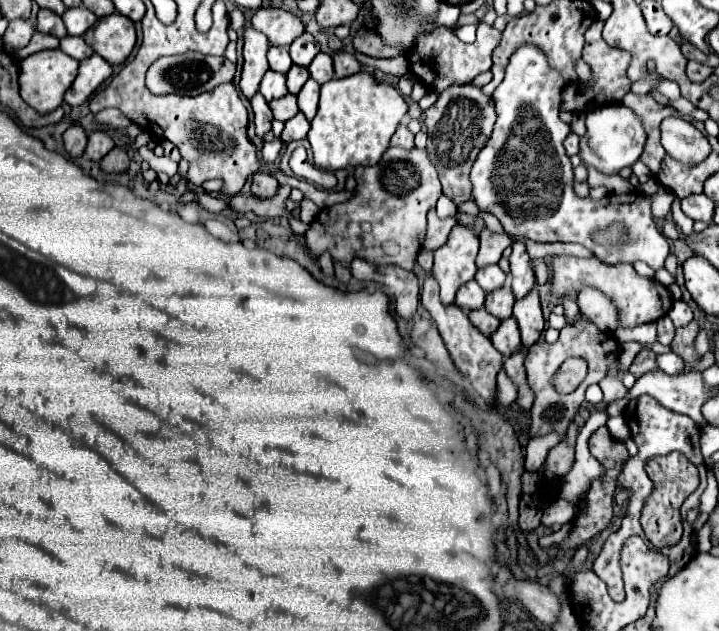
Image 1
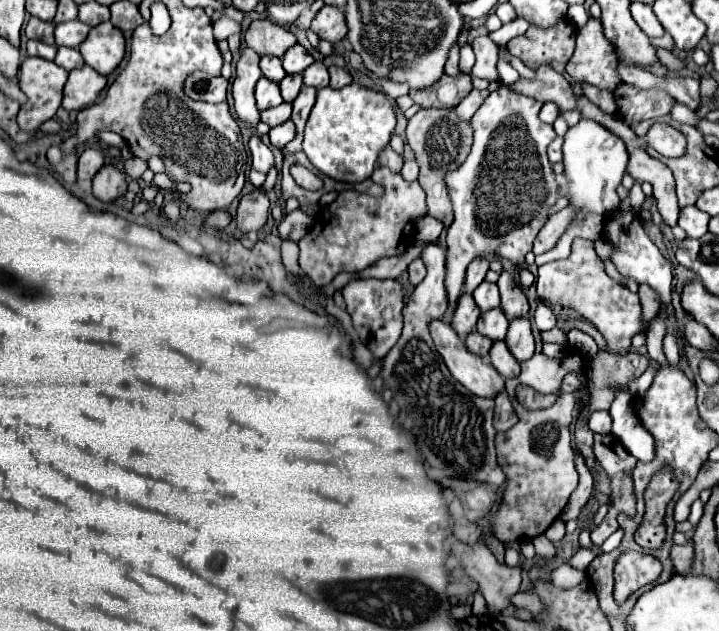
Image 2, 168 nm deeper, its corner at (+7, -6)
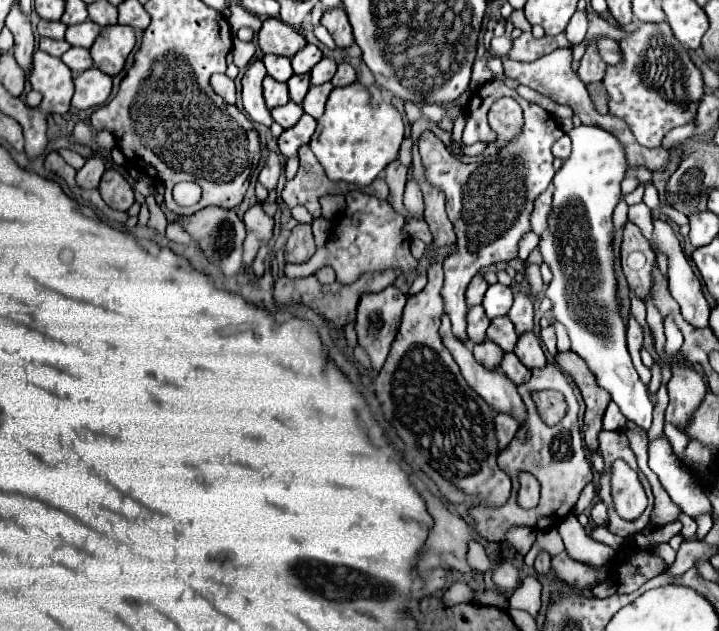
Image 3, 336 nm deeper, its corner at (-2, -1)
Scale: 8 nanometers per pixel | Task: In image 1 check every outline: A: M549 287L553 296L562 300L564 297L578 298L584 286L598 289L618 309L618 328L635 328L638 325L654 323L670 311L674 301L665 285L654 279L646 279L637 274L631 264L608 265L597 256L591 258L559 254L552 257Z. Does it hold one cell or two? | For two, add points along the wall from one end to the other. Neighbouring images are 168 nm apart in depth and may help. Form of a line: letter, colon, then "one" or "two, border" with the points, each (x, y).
A: one

